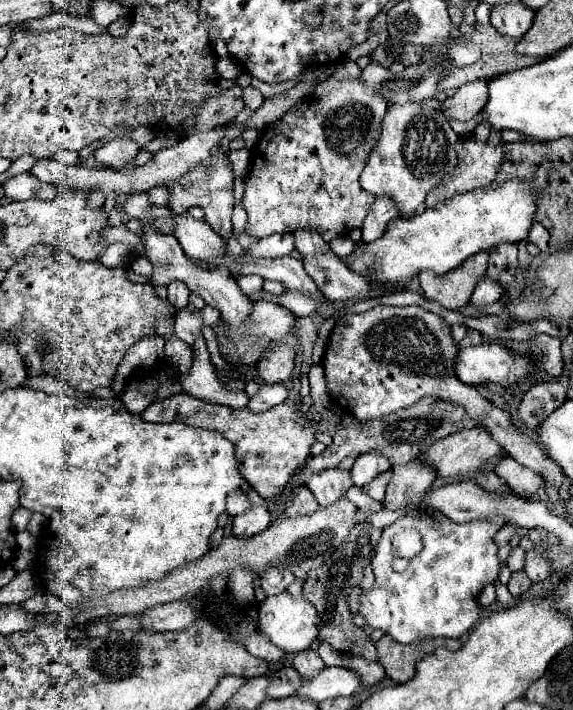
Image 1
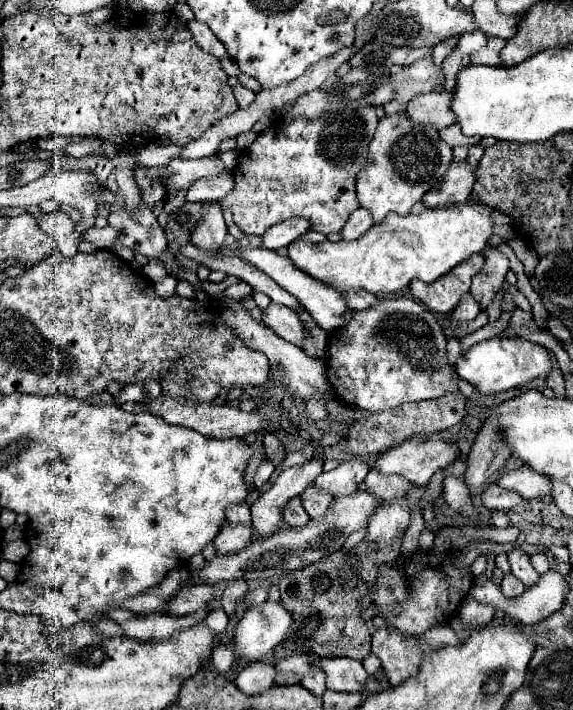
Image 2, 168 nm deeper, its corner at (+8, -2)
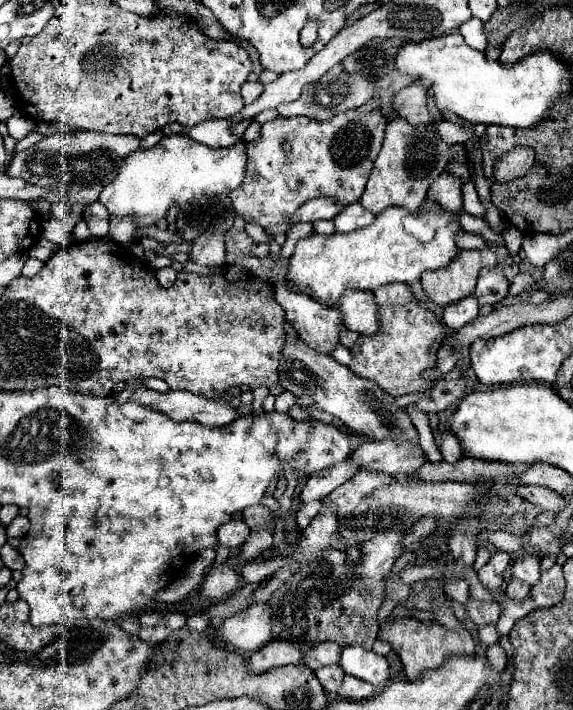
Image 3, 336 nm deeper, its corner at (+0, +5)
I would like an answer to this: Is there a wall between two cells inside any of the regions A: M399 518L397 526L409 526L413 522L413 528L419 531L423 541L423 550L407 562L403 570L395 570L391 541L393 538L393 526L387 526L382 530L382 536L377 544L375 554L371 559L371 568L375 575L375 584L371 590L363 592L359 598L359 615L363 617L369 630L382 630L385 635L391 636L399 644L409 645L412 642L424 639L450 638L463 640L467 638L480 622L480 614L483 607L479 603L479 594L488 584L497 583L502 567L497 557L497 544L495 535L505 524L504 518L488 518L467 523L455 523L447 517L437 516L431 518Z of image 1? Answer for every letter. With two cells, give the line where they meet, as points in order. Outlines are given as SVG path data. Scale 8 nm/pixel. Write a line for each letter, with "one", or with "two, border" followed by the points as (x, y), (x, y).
A: one

